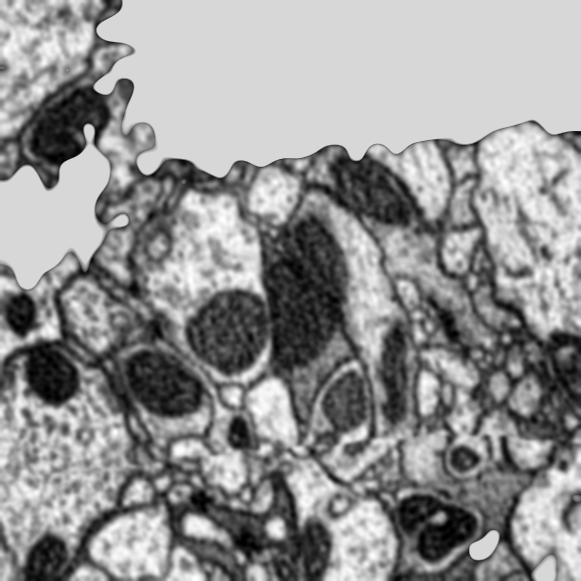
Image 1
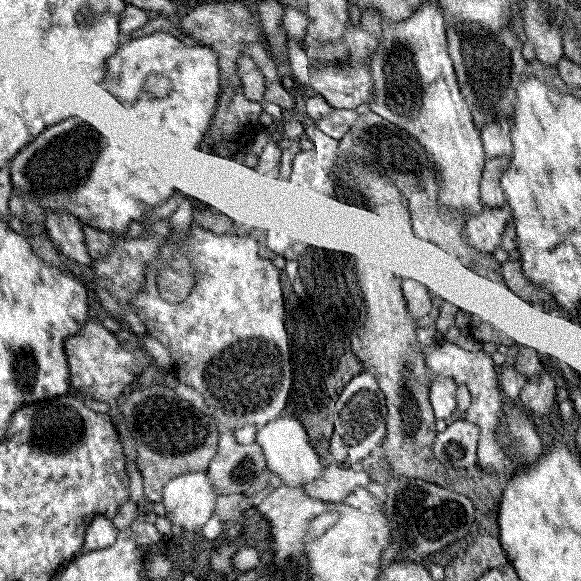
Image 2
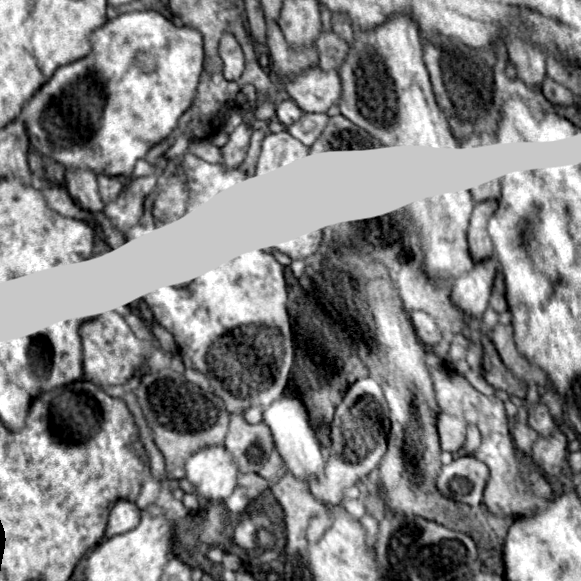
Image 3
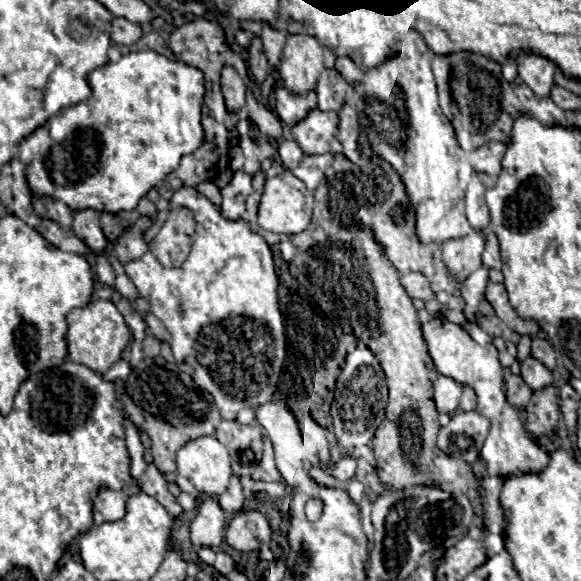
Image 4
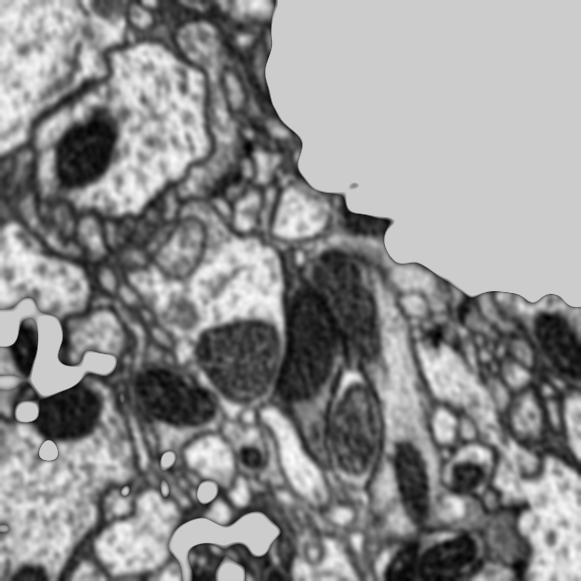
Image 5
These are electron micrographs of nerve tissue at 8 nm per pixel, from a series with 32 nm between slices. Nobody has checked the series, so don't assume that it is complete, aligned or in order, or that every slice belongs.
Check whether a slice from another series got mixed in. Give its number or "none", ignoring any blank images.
none

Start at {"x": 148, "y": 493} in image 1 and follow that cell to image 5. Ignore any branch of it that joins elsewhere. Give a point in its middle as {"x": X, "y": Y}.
{"x": 117, "y": 504}

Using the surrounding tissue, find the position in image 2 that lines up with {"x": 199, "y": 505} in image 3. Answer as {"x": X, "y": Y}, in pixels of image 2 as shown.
{"x": 173, "y": 531}

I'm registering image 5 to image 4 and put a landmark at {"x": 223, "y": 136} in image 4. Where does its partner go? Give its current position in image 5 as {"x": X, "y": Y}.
{"x": 230, "y": 145}

